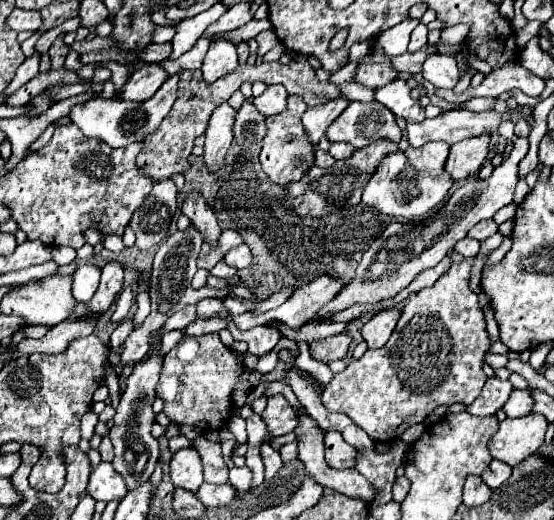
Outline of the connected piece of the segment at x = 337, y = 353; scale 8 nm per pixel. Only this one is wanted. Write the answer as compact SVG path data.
M340 333L340 335L328 337L328 339L318 341L318 343L310 343L310 351L312 351L314 359L328 363L334 359L342 359L348 351L348 345L350 345L350 337Z

